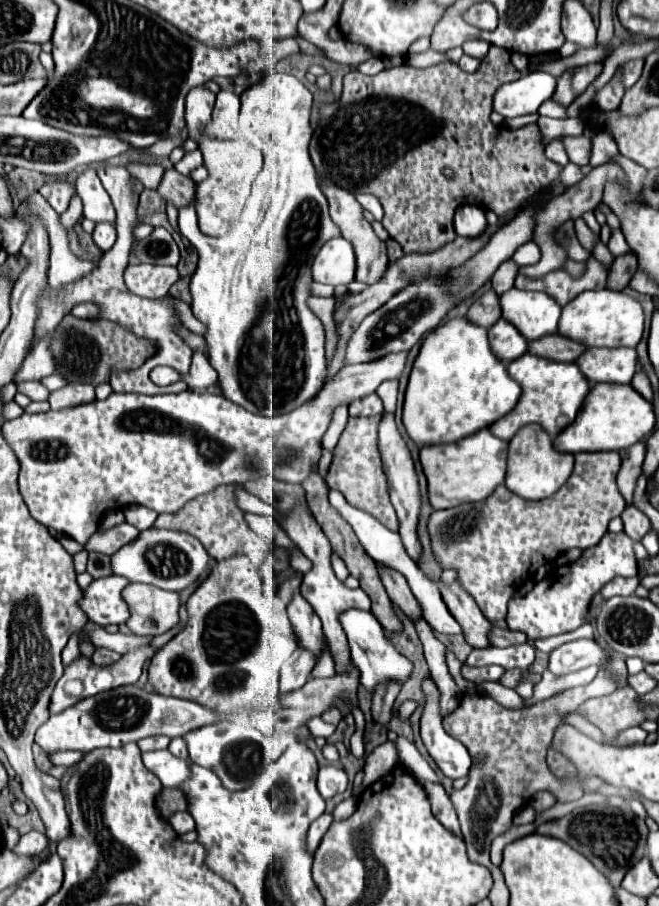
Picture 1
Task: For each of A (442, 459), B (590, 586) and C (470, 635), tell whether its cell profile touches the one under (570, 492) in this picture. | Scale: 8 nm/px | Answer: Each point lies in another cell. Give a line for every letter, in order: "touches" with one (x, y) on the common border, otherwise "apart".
A: touches (470, 502)
B: touches (597, 542)
C: touches (474, 602)

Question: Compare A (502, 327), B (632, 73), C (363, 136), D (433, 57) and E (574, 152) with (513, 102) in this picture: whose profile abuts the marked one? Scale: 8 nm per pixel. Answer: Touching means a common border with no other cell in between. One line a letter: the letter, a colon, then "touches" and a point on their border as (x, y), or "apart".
A: apart
B: apart
C: touches (501, 86)
D: apart
E: apart

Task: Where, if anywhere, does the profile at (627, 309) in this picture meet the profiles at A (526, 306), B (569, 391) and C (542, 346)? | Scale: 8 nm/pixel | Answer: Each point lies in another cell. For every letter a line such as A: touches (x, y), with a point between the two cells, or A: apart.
A: touches (558, 320)
B: apart
C: touches (572, 340)

